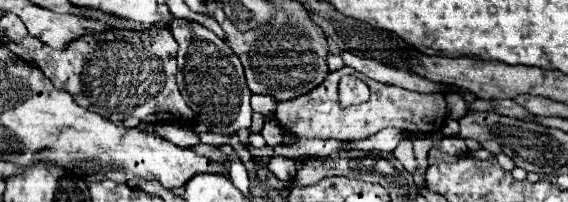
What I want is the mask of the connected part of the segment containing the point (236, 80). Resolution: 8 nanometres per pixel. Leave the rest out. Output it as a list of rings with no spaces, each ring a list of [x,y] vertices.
[[[174,18],[170,30],[178,42],[178,88],[186,104],[194,110],[196,122],[202,122],[216,134],[236,134],[242,128],[250,128],[252,92],[246,86],[238,56],[224,40],[198,22]]]

